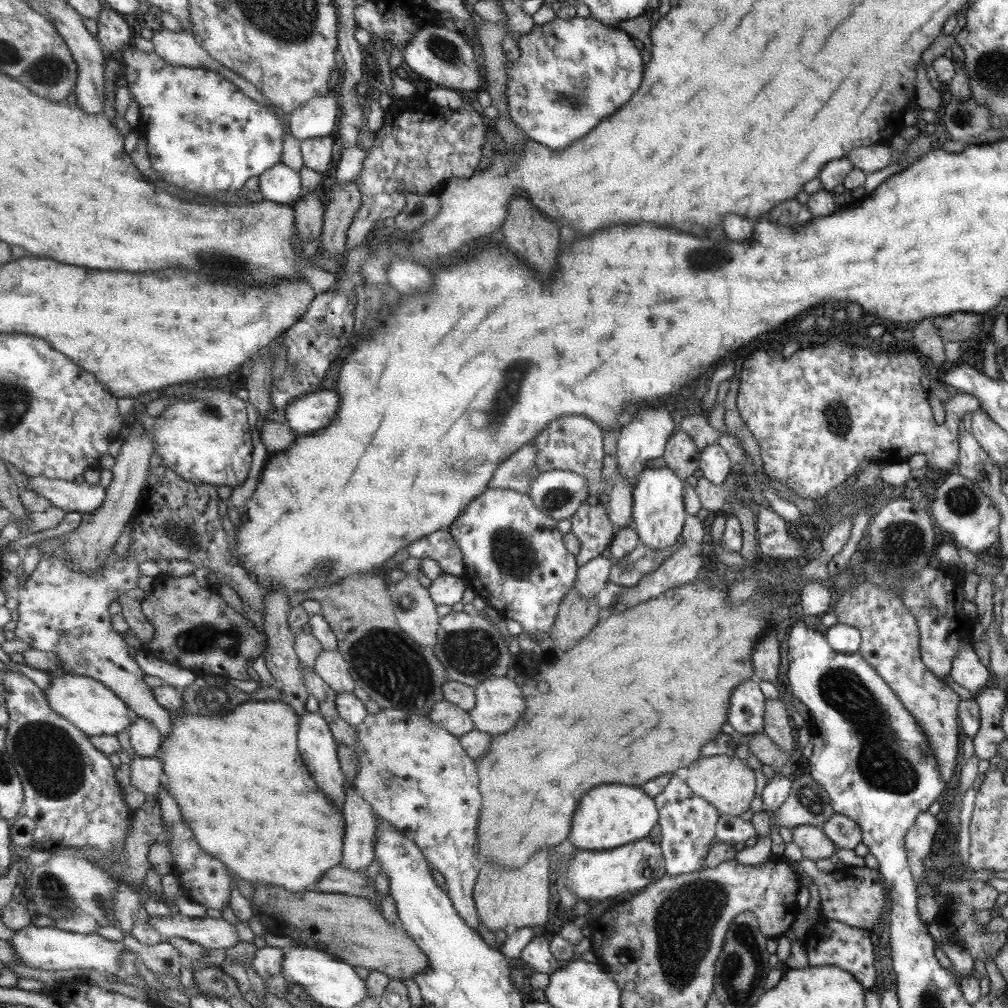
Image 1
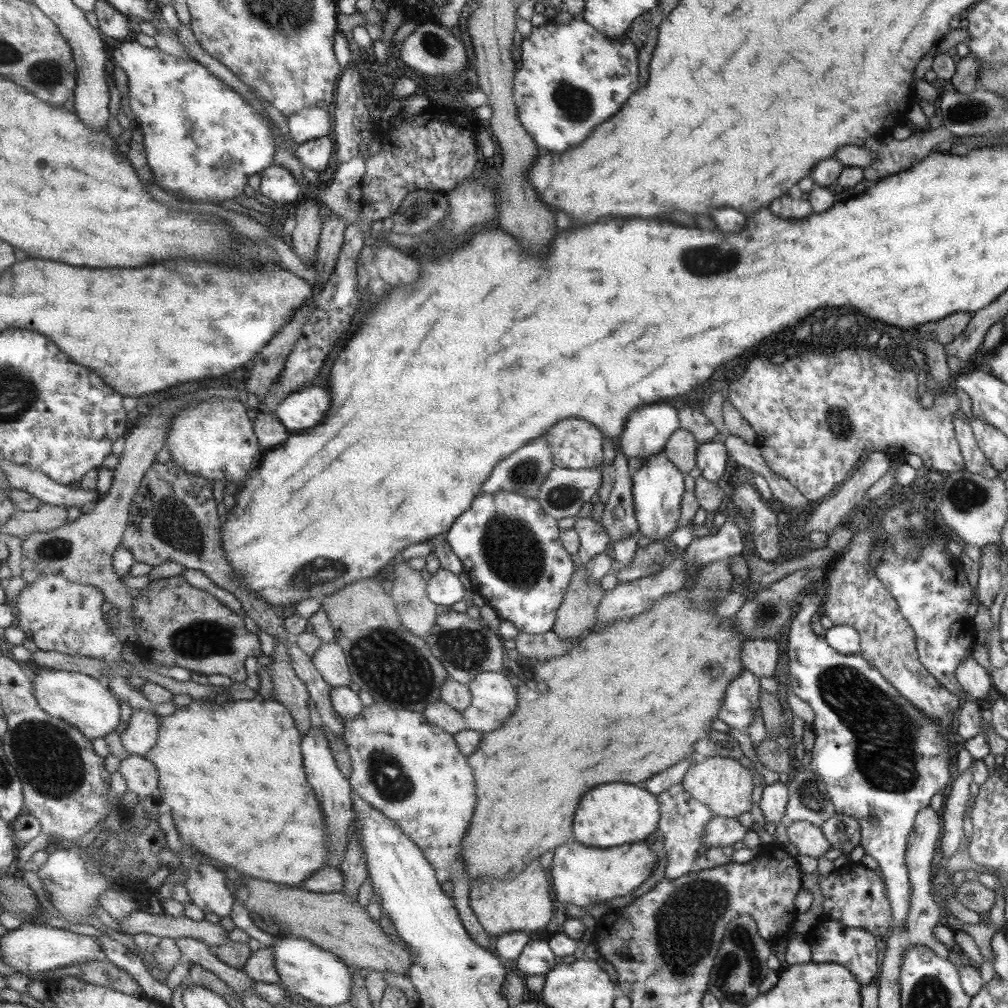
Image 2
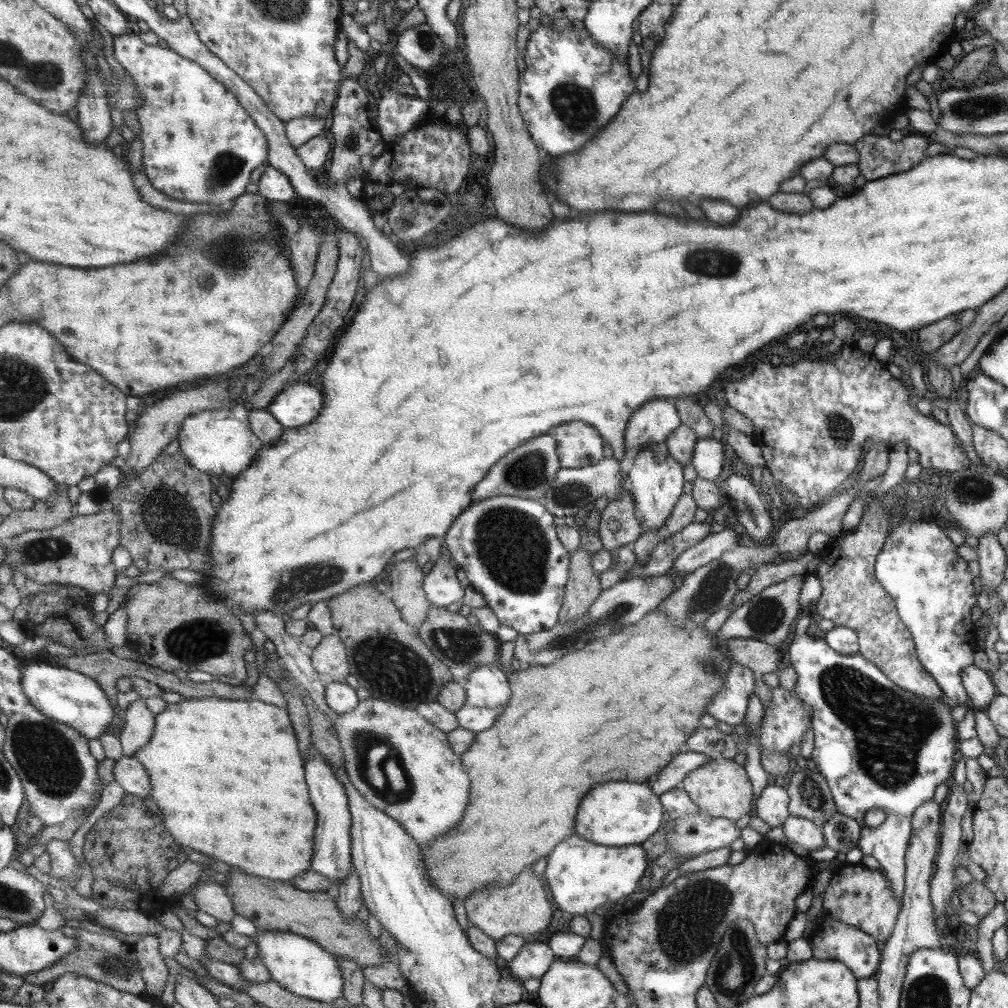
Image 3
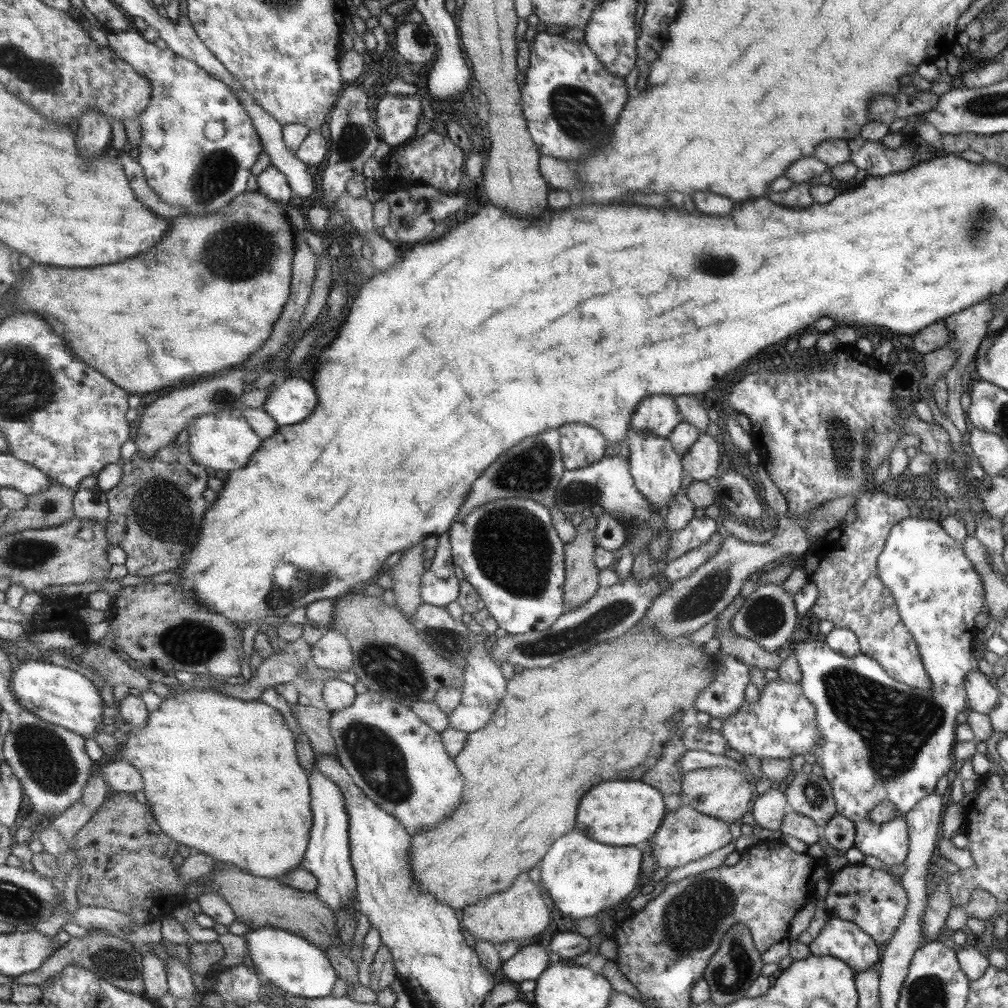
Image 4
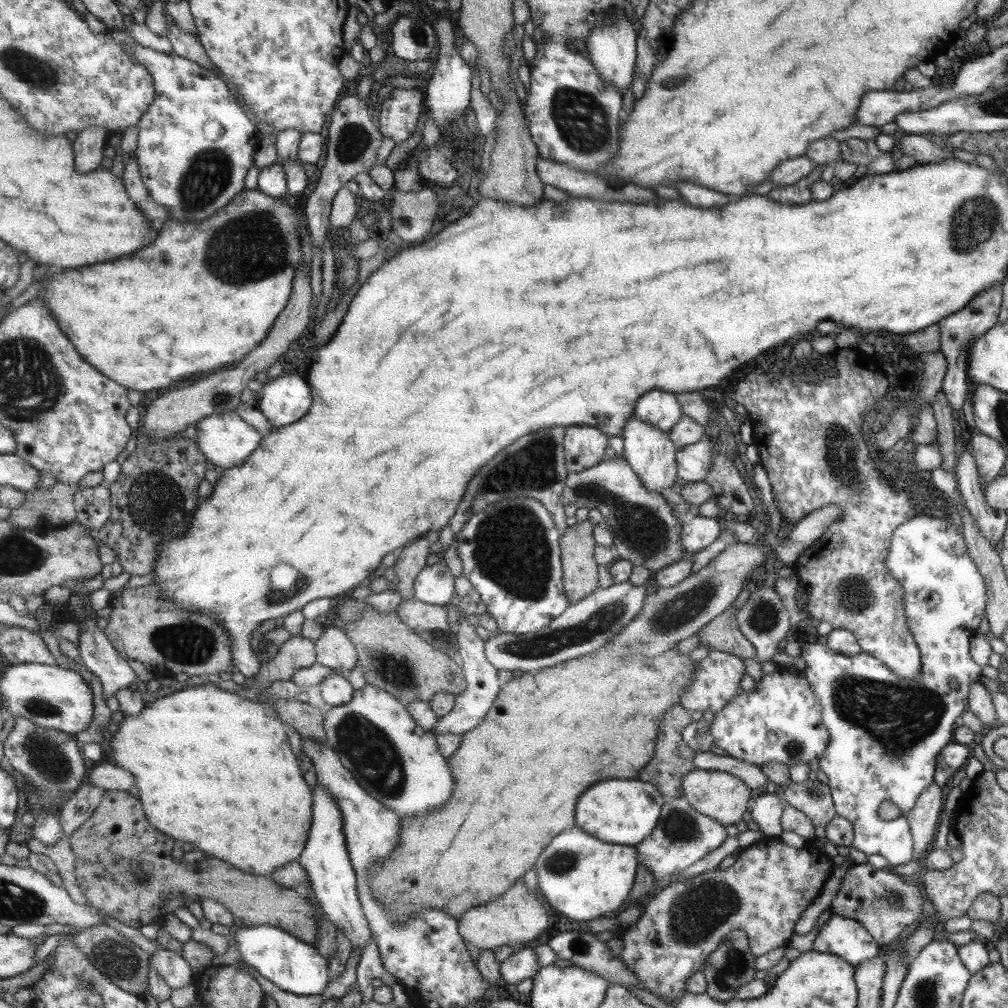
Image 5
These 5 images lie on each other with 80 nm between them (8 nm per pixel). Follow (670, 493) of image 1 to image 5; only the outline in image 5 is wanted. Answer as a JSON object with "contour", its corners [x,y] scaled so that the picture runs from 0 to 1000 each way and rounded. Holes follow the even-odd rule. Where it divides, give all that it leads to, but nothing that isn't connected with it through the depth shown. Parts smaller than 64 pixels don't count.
{"contour":[[[629,411],[621,417],[619,428],[616,431],[618,436],[617,453],[623,458],[628,467],[633,471],[634,476],[640,484],[652,487],[653,489],[665,484],[672,474],[671,448],[672,443],[663,434],[650,422],[634,417]]]}

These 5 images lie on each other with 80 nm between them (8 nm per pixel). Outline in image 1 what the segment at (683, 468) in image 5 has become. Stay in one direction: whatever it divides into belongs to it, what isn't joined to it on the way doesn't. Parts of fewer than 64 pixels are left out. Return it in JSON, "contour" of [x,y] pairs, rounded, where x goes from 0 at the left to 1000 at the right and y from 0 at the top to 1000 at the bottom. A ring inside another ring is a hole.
{"contour":[[[710,439],[699,442],[693,448],[692,465],[695,466],[696,473],[705,478],[705,480],[716,482],[723,464],[727,460],[719,446]]]}

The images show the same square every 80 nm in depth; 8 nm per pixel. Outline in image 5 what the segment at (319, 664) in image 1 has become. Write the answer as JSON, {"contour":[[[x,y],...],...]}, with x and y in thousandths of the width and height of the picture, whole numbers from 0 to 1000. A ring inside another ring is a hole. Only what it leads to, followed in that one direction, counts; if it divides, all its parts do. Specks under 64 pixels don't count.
{"contour":[[[330,617],[324,619],[320,631],[313,637],[314,657],[330,666],[344,666],[355,661],[355,645],[349,633]]]}

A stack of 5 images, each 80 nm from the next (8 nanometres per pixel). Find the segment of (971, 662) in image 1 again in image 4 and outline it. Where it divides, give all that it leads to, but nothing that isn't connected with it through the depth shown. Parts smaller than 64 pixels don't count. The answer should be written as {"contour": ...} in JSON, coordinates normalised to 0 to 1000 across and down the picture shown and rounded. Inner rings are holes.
{"contour":[[[964,665],[958,671],[957,682],[959,703],[983,710],[992,688],[984,675],[979,675],[972,666]]]}

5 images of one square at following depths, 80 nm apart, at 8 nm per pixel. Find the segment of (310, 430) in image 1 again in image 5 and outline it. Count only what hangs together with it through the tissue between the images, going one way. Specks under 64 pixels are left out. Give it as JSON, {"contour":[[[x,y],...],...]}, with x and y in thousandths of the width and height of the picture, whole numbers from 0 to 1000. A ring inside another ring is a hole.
{"contour":[[[294,370],[266,378],[257,390],[255,403],[267,416],[268,425],[272,427],[295,420],[312,400],[306,376]]]}

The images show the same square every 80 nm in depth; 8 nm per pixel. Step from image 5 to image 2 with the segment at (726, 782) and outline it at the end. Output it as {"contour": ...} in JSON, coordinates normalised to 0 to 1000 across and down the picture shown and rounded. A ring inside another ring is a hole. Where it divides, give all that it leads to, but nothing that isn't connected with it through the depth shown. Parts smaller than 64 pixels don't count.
{"contour":[[[711,750],[701,752],[693,758],[688,756],[680,766],[675,778],[684,791],[697,798],[705,809],[729,813],[733,808],[745,804],[745,776],[747,774],[743,764],[739,764],[734,756]]]}

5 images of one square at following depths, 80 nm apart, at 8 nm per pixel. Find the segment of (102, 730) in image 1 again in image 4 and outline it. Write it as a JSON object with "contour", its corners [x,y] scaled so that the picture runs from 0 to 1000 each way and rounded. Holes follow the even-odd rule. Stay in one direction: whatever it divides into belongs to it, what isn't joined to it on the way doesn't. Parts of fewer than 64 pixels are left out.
{"contour":[[[30,654],[15,661],[10,684],[18,697],[41,714],[63,720],[66,724],[90,732],[92,726],[102,722],[102,697],[100,686],[80,667],[57,661],[47,655]]]}

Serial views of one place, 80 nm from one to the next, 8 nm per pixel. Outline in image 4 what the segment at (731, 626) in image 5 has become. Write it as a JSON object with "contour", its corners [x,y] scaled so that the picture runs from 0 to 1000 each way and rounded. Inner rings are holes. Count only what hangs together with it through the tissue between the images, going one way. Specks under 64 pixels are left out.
{"contour":[[[731,590],[711,611],[706,633],[712,635],[713,647],[729,652],[741,661],[748,661],[755,665],[771,664],[774,653],[769,647],[759,647],[750,637],[741,635],[724,624],[724,617],[739,592]]]}

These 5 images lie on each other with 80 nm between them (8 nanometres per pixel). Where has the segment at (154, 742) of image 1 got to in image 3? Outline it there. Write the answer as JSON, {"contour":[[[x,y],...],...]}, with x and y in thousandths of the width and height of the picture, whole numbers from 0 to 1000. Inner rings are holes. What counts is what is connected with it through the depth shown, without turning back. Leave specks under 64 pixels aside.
{"contour":[[[142,692],[129,697],[124,705],[124,722],[118,725],[124,751],[132,751],[150,734],[154,722],[154,711]]]}

